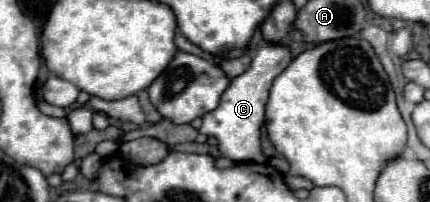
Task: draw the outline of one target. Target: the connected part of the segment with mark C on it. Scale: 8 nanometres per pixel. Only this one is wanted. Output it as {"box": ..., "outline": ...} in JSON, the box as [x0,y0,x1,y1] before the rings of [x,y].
{"box":[200,41,292,163],"outline":[[[264,41],[262,47],[252,51],[252,63],[248,71],[244,71],[240,77],[234,77],[230,87],[224,91],[220,105],[202,117],[200,133],[216,137],[218,149],[222,151],[224,157],[234,159],[238,163],[266,161],[266,157],[260,151],[260,127],[264,123],[264,107],[268,101],[272,81],[290,65],[290,61],[292,51],[288,45]]]}

